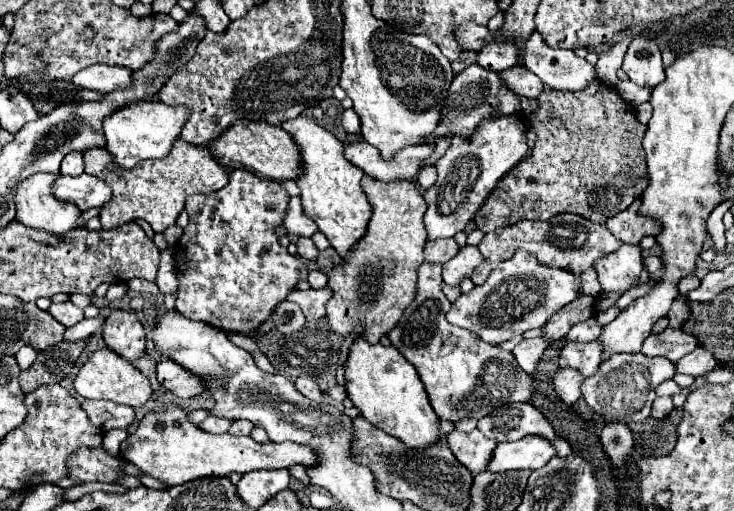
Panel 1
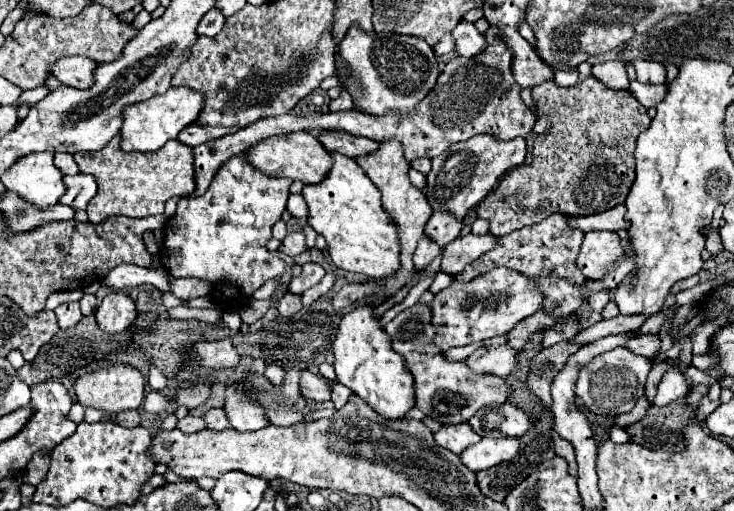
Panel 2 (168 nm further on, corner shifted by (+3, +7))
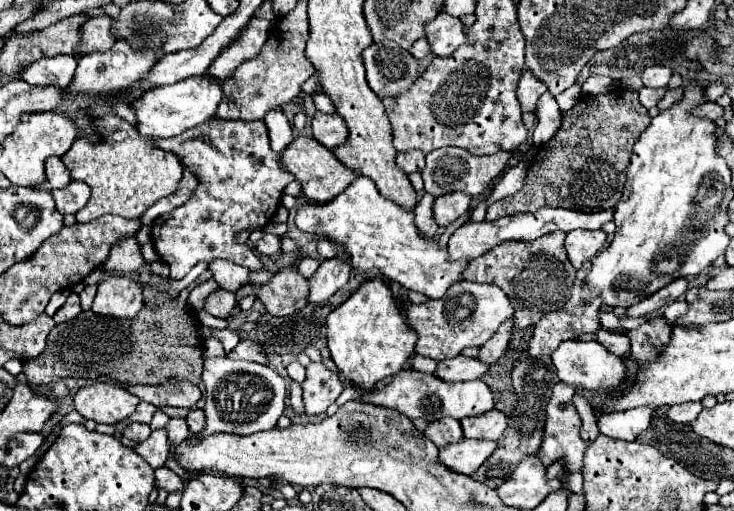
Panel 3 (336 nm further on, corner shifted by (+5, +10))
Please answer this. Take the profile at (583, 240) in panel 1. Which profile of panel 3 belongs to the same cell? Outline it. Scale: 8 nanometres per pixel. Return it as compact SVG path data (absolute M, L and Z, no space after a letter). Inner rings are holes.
M551 232L535 242L503 242L489 250L487 254L475 258L463 272L465 280L473 282L495 282L509 294L515 306L515 326L527 328L537 324L545 314L559 310L571 294L571 286L575 280L575 268L567 258L563 240L565 232Z

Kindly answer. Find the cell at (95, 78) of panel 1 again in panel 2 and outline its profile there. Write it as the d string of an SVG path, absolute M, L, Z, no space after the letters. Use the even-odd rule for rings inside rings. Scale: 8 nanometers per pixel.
M63 57L61 61L53 63L51 75L61 81L61 85L87 89L93 83L93 69L97 67L95 61L87 57Z

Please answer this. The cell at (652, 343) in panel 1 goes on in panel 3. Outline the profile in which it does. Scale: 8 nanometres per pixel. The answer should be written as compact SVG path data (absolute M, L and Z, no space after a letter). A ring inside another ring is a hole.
M601 328L595 334L595 340L601 342L607 350L611 350L617 356L625 356L631 350L631 340L629 340L627 334L615 334L615 332L607 332L607 330Z

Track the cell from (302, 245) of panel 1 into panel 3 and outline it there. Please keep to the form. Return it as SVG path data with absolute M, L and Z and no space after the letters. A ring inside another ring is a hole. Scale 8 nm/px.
M265 232L265 236L255 244L257 250L265 256L275 256L281 252L281 236L275 236L275 234L269 234Z

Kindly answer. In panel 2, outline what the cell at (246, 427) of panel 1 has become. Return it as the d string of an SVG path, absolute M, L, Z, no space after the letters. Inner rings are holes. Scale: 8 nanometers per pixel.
M209 409L203 419L205 419L205 427L207 427L207 429L221 431L221 429L227 429L227 427L229 427L223 409Z

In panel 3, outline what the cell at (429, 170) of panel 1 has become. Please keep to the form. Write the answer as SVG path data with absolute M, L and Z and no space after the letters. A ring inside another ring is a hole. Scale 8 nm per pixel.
M409 150L409 152L399 152L397 154L397 164L401 166L401 170L405 170L407 174L411 172L421 172L425 168L425 154L419 150Z

